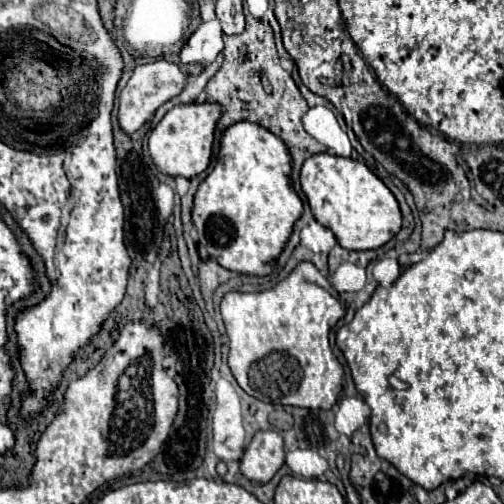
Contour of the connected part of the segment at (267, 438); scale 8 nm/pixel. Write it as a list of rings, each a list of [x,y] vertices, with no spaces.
[[[275,430],[257,432],[241,458],[241,474],[257,484],[267,484],[283,464],[285,446],[281,434]]]

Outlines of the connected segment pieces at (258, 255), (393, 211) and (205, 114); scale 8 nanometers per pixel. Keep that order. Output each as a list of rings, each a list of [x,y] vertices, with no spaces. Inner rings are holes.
[[[237,122],[229,126],[221,136],[221,150],[213,172],[199,184],[193,204],[193,224],[199,234],[199,244],[205,246],[209,258],[217,260],[223,268],[249,274],[249,276],[267,276],[273,270],[265,270],[267,264],[275,262],[283,248],[287,246],[293,224],[303,214],[303,202],[291,186],[291,156],[281,138],[269,130],[251,124]]]
[[[315,154],[301,168],[301,188],[315,220],[327,226],[347,250],[375,250],[401,230],[401,210],[391,190],[363,164],[333,154]]]
[[[189,102],[177,104],[171,108],[163,120],[153,128],[149,136],[149,152],[157,168],[171,176],[185,176],[193,178],[201,174],[213,154],[213,140],[215,140],[215,126],[223,114],[223,108],[217,102]]]

